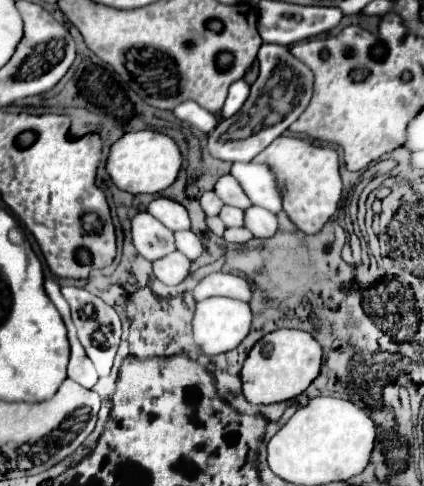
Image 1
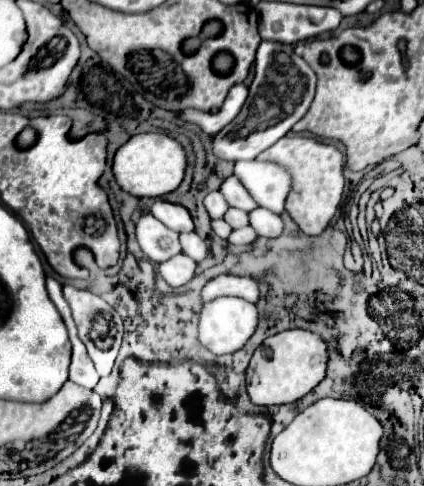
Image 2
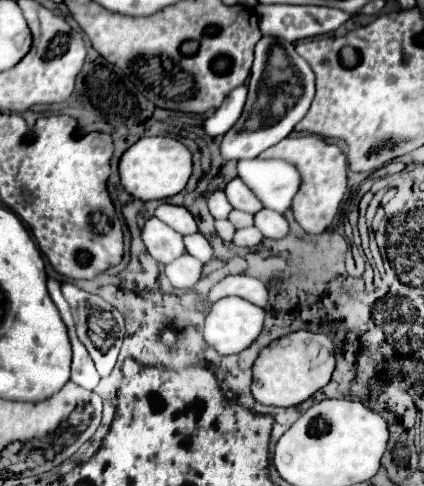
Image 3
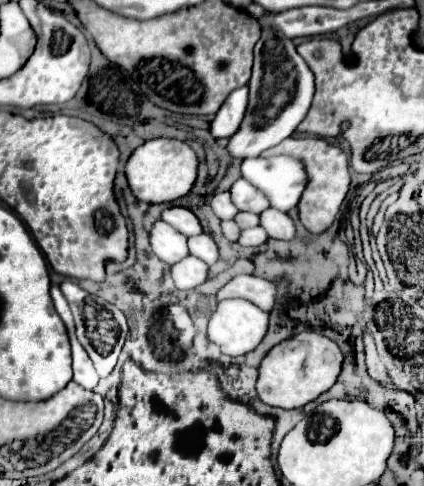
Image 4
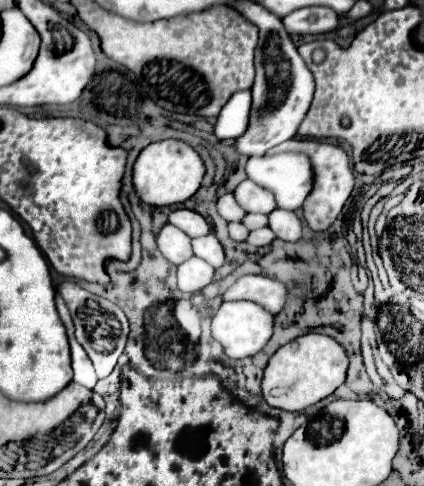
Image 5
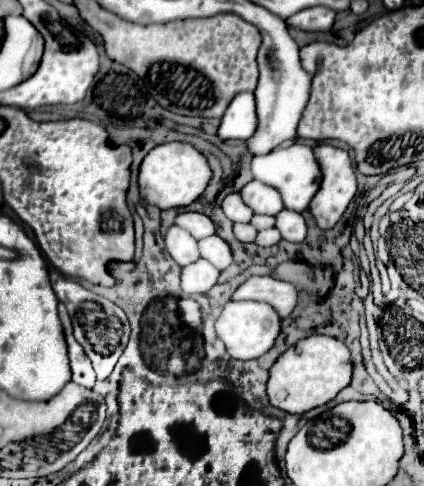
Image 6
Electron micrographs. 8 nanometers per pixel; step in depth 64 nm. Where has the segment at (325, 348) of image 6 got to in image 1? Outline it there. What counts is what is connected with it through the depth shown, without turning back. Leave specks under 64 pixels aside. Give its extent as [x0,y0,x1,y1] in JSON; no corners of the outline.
[242,330,322,404]

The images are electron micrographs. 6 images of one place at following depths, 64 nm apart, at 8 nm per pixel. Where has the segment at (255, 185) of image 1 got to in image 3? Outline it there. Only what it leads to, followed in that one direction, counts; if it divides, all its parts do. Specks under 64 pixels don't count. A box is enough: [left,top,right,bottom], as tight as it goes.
[238,160,300,214]

